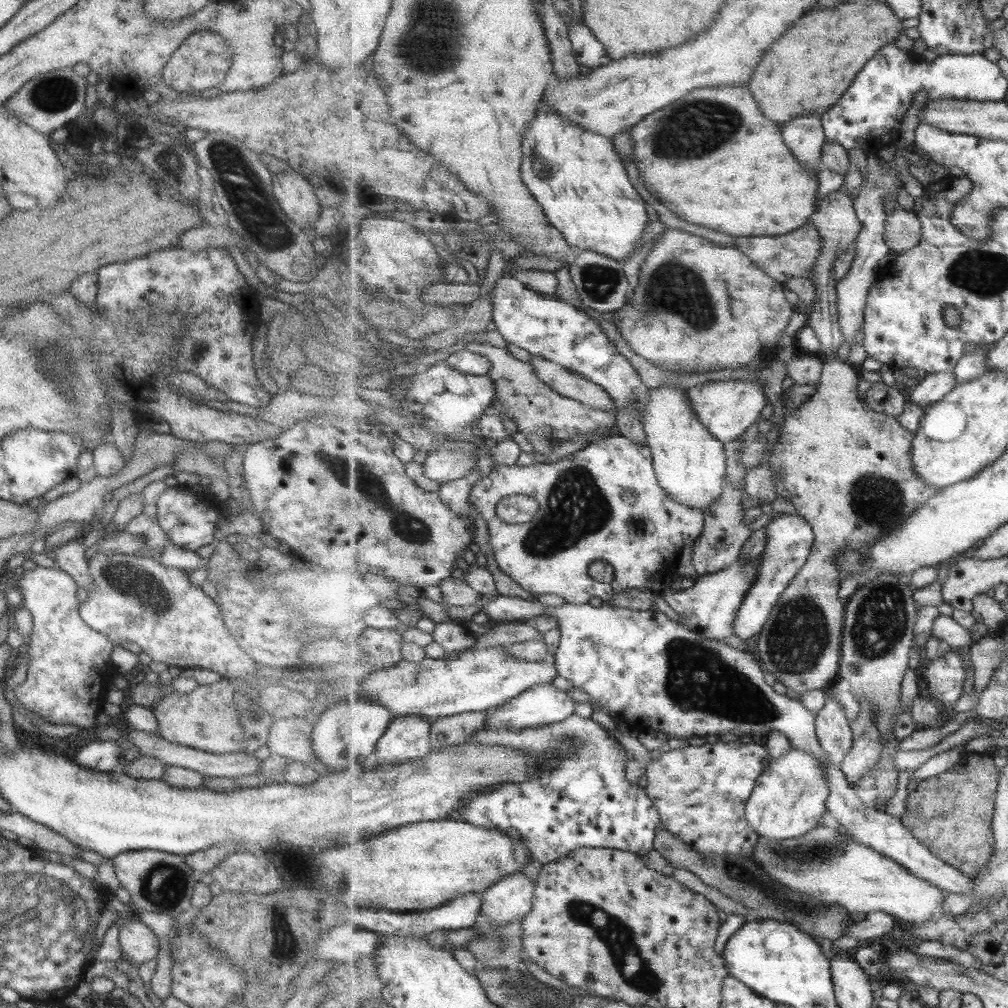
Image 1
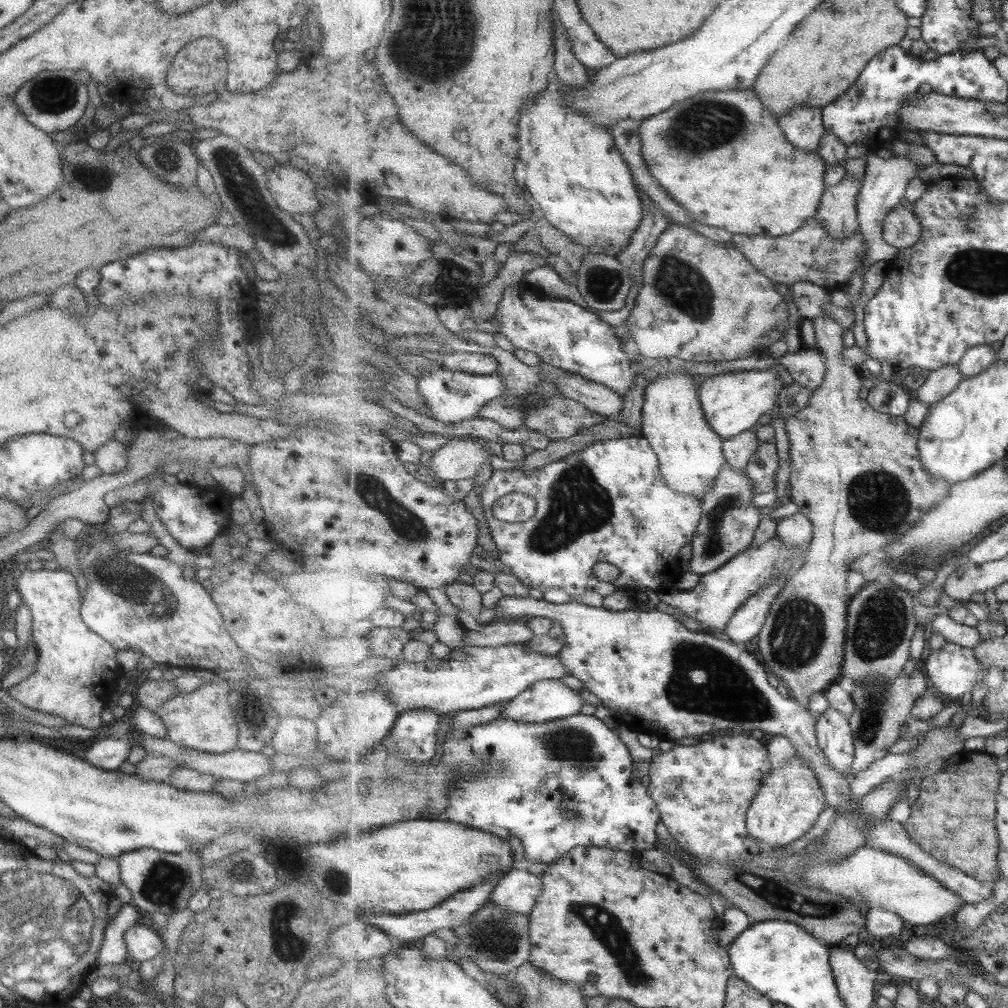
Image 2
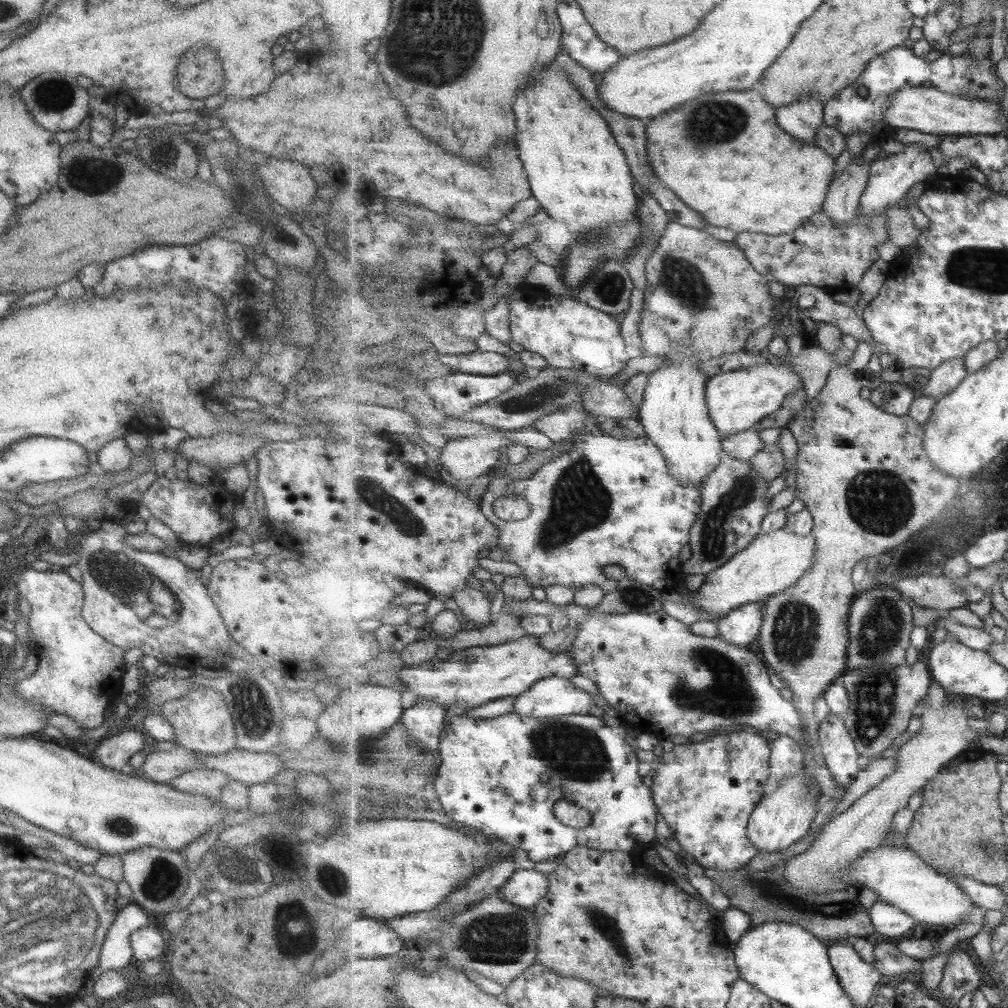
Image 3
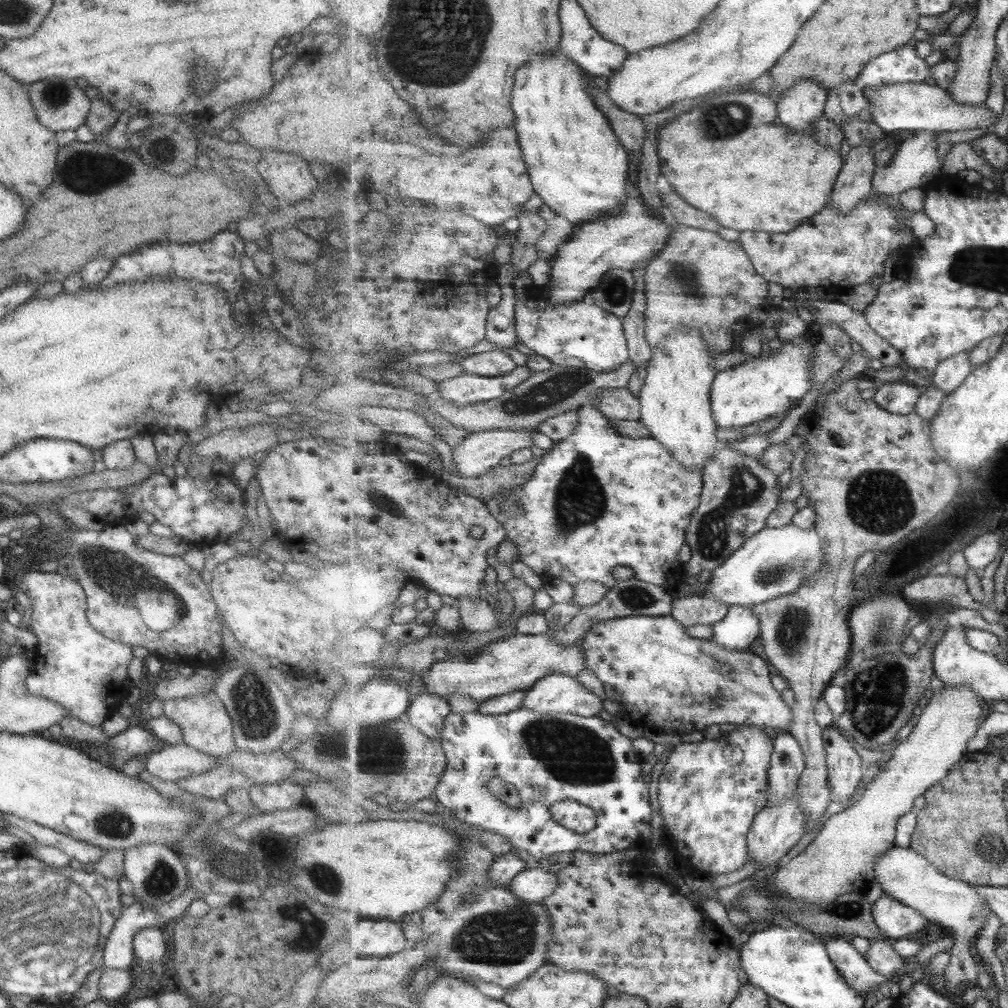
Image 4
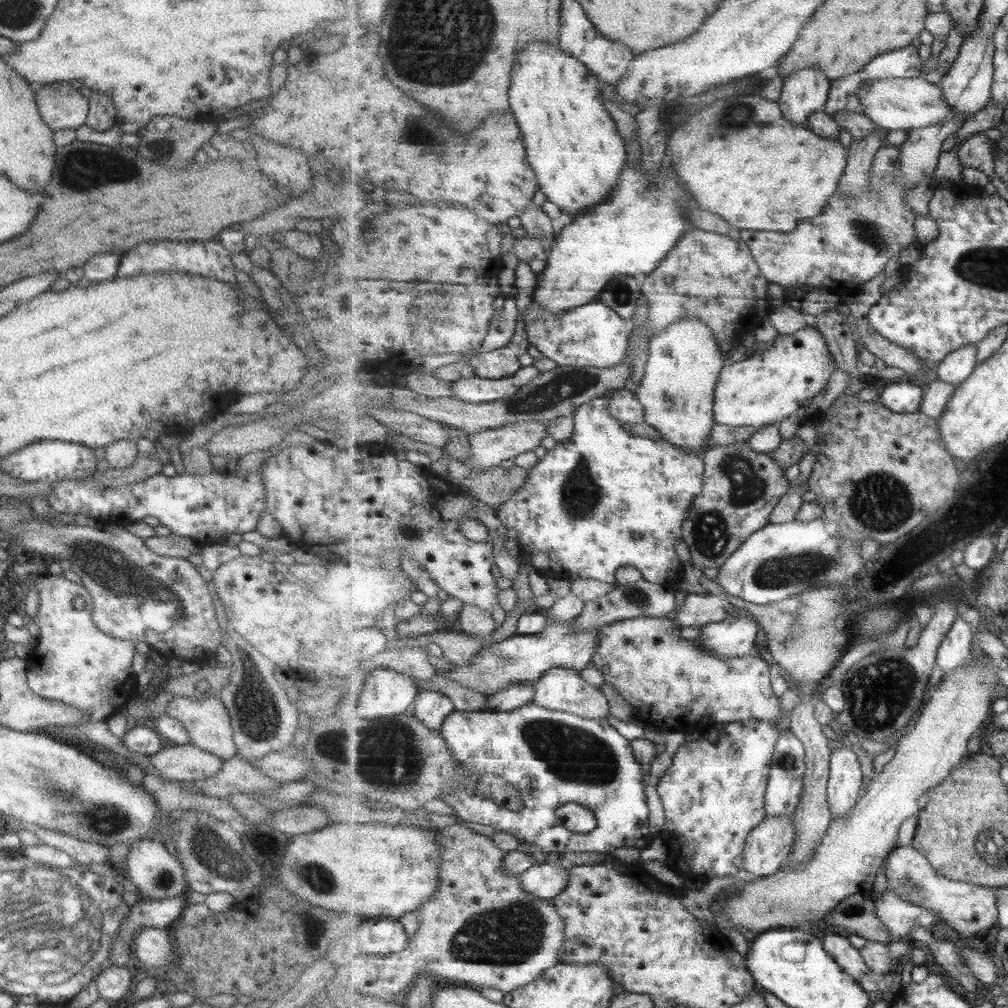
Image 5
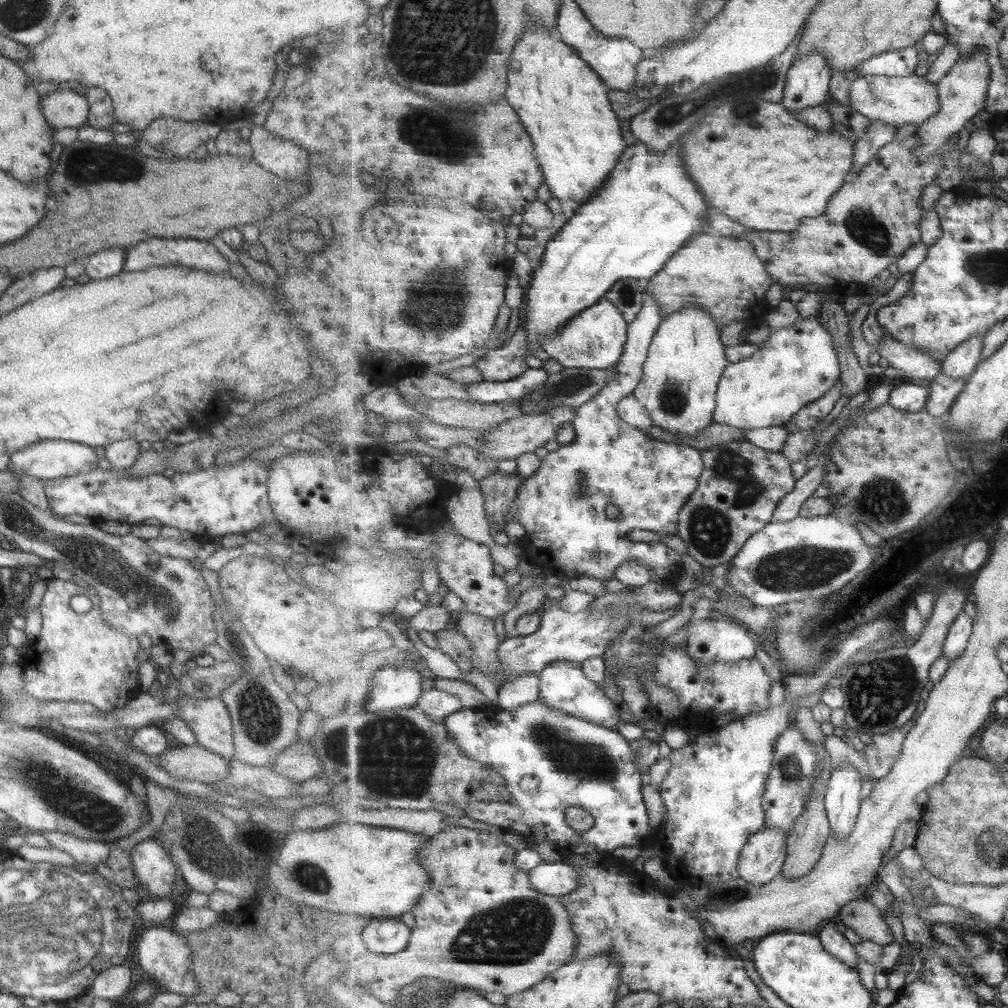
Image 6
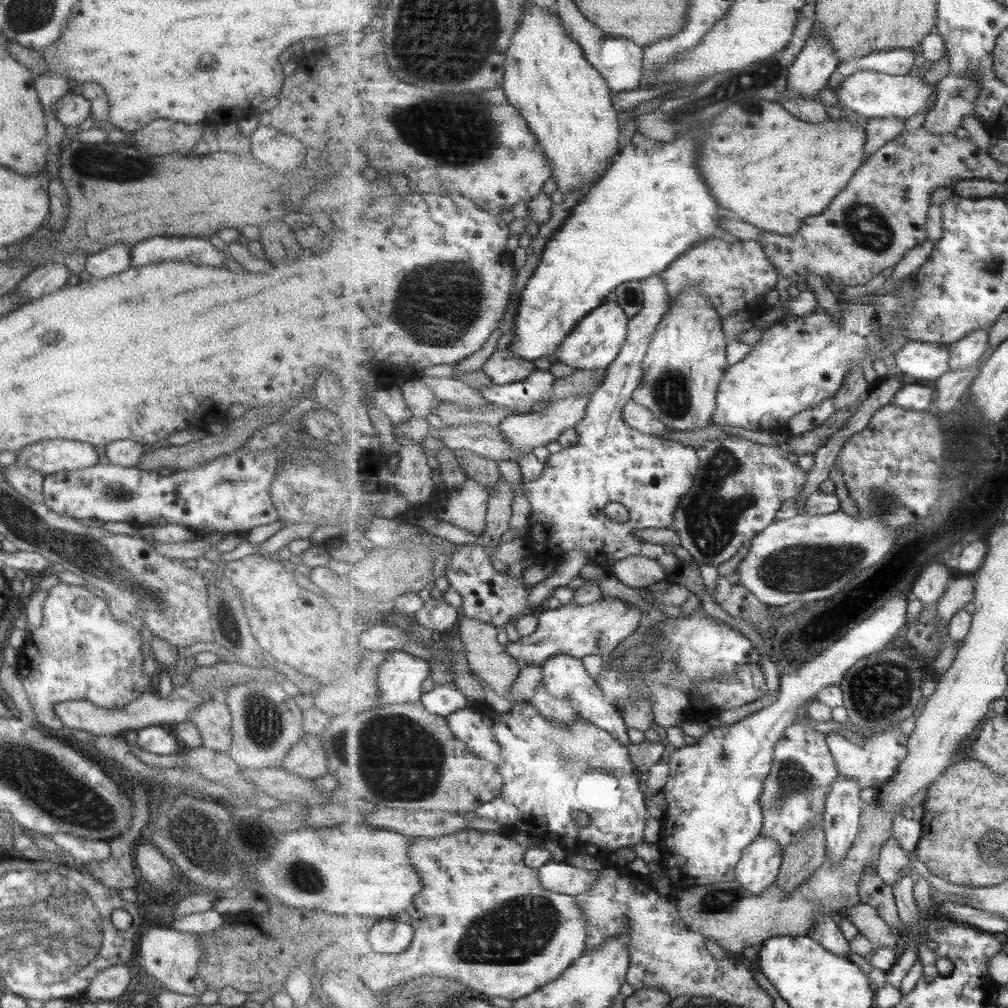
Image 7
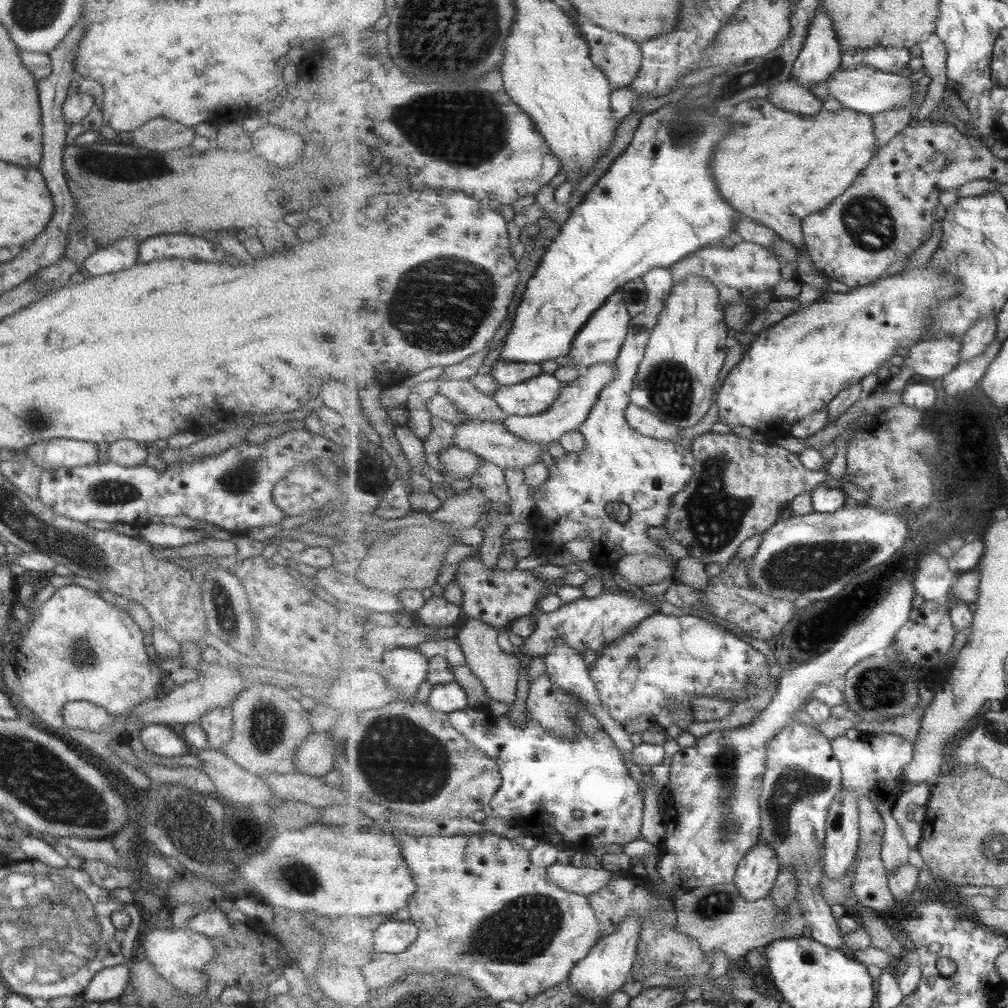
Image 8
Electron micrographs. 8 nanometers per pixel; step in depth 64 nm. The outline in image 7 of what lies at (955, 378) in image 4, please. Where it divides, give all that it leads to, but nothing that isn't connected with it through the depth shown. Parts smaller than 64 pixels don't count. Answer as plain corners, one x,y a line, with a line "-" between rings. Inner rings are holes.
979,329
971,332
951,347
951,371
969,369
981,359
989,348
989,329

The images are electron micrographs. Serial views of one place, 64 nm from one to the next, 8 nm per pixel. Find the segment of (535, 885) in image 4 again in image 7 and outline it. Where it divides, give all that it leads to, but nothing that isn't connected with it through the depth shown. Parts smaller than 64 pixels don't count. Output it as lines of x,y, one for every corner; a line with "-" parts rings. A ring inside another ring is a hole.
551,860
539,868
539,879
545,889
577,896
593,888
597,873
595,868
577,868
565,861

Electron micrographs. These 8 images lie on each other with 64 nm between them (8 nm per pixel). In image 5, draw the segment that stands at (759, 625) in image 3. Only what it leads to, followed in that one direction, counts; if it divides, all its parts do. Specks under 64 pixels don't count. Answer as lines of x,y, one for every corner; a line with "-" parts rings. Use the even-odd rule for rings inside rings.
734,616
722,622
709,623
700,628
700,638
696,641
707,653
719,656
747,656
755,648
757,637
757,622
751,622
745,616

